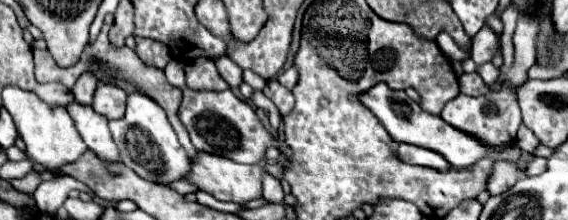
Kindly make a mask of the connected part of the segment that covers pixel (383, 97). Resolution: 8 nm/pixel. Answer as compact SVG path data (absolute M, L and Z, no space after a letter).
M379 83L373 89L369 89L369 93L361 95L361 101L365 103L365 107L369 107L375 113L375 117L383 123L383 127L393 137L393 141L431 149L431 151L443 155L457 169L469 167L483 157L491 157L493 161L499 161L499 159L517 161L521 155L521 149L515 143L503 145L503 147L483 147L483 143L475 143L475 139L471 139L471 135L463 135L463 131L455 131L453 127L443 123L441 117L427 115L427 111L423 111L419 107L419 103L409 99L405 95L405 91L391 91L385 83Z

